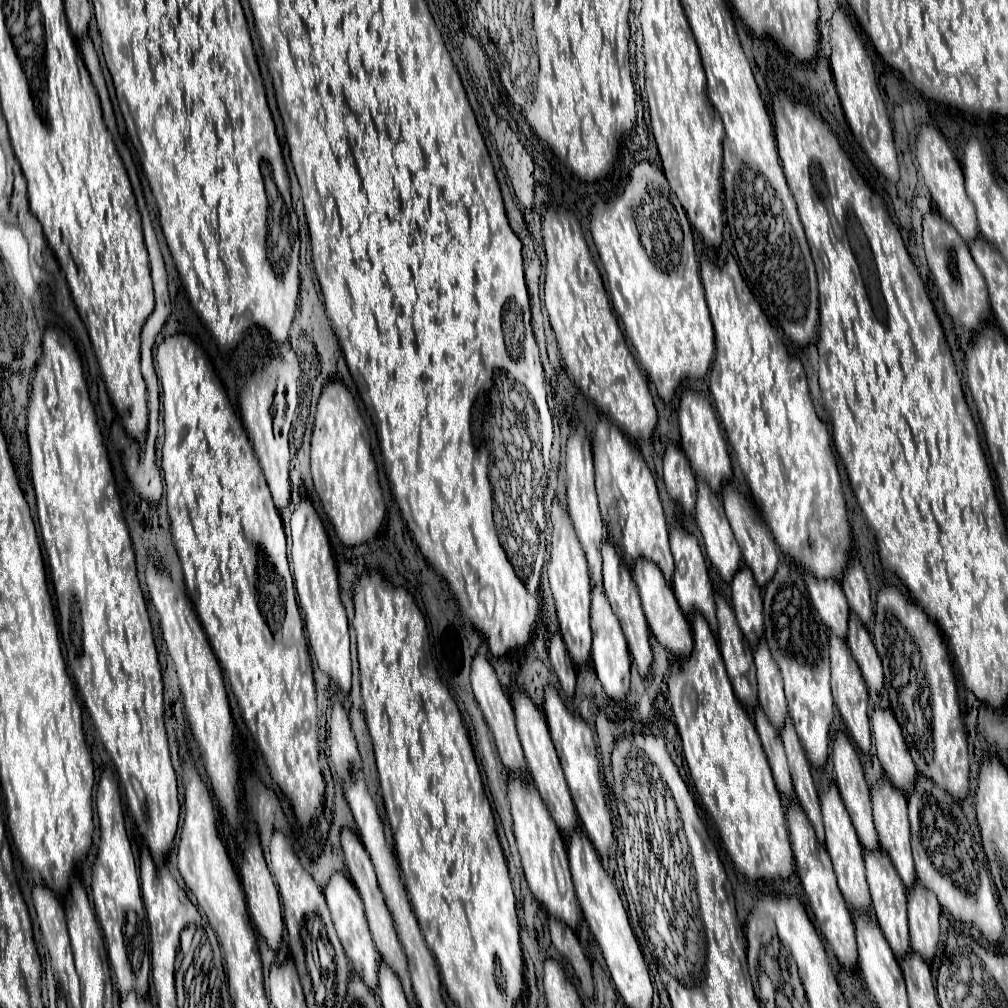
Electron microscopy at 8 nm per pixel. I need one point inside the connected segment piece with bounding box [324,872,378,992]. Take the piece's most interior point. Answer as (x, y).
(345, 905)

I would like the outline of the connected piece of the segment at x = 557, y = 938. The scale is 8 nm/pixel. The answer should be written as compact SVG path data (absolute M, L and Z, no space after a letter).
M550 918L550 936L552 936L554 948L572 964L572 968L580 980L582 994L586 998L592 998L594 984L592 984L592 974L590 974L590 962L586 960L576 934L564 922Z

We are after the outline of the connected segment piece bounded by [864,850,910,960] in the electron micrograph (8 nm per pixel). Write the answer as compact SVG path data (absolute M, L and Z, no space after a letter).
M882 850L866 852L864 860L866 860L866 878L868 878L868 886L870 886L870 894L872 894L872 908L874 908L876 920L878 920L880 930L882 930L884 938L888 940L896 960L902 960L910 952L908 920L906 920L906 888L886 852L882 852Z

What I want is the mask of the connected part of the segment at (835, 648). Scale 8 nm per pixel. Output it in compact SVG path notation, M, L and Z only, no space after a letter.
M830 636L830 666L832 666L832 696L834 704L838 706L838 712L848 728L848 734L856 742L856 746L868 754L870 750L870 722L868 722L868 690L862 680L860 668L856 660L850 656L850 650L846 648L846 642L838 636Z

